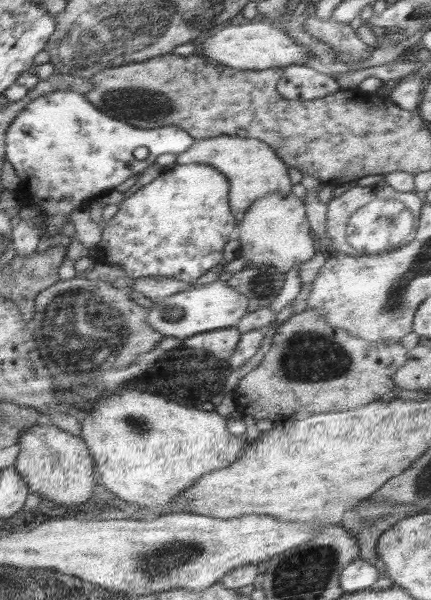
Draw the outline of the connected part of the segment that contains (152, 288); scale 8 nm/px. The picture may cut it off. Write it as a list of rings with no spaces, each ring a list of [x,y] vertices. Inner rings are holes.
[[[155,275],[144,276],[135,280],[129,279],[128,283],[130,290],[138,291],[140,295],[144,295],[144,297],[148,297],[153,301],[186,291],[193,285],[192,282],[186,283],[186,281]]]

